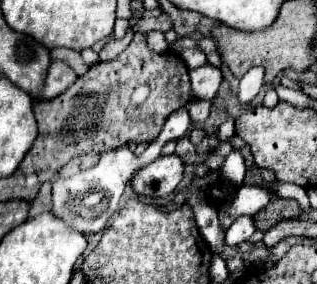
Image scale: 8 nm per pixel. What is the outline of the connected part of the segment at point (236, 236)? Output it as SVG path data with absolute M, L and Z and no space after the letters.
M241 216L241 218L237 218L237 220L229 226L229 230L225 232L225 244L227 244L227 246L237 246L239 242L249 240L253 232L255 232L255 226L253 226L251 216Z

